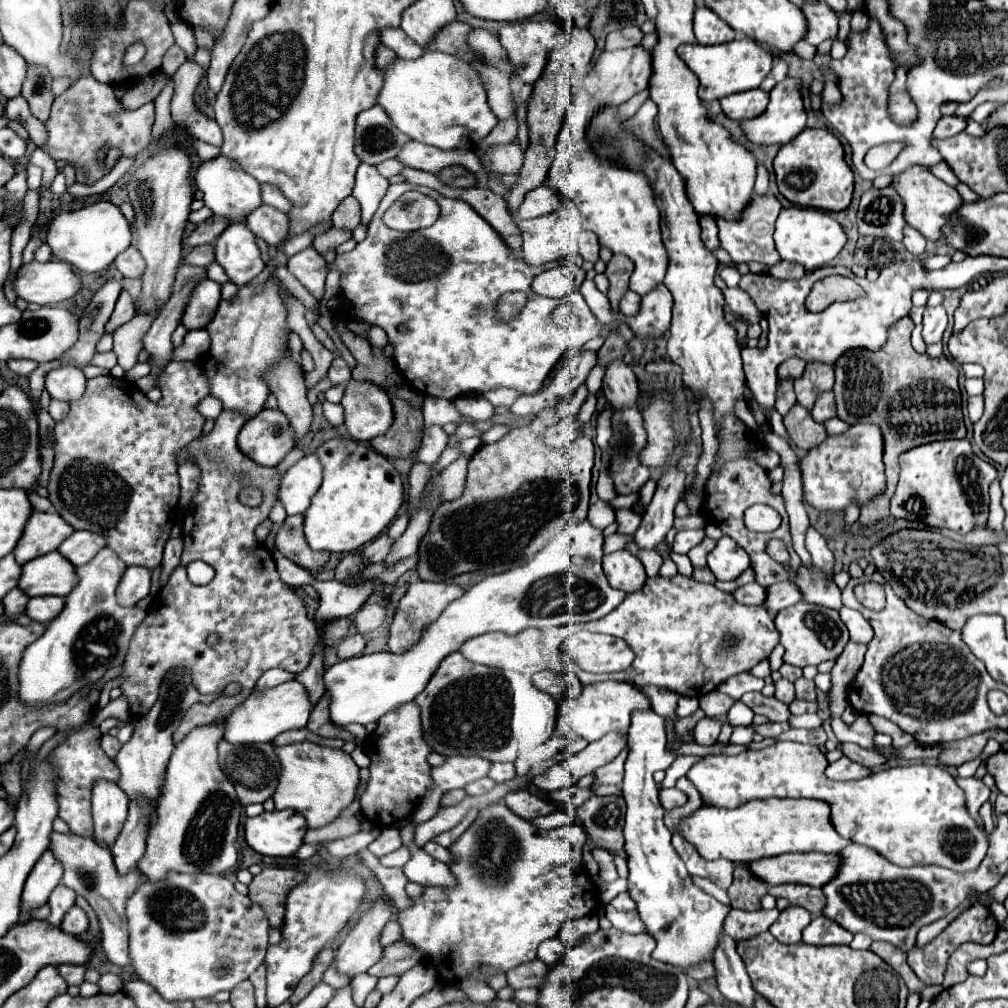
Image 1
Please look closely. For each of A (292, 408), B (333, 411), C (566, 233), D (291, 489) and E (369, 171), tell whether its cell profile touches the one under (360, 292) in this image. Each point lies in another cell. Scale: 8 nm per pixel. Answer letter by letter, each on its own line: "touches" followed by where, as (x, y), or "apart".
A: apart
B: apart
C: touches (534, 264)
D: apart
E: touches (378, 206)

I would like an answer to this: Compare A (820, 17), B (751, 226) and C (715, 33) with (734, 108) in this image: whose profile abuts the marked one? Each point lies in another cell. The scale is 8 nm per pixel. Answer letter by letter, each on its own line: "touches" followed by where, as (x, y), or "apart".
A: apart
B: apart
C: apart

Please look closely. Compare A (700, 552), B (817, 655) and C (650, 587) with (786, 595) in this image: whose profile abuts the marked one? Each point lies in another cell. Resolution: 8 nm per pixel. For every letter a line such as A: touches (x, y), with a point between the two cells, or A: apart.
A: apart
B: touches (786, 608)
C: touches (768, 611)

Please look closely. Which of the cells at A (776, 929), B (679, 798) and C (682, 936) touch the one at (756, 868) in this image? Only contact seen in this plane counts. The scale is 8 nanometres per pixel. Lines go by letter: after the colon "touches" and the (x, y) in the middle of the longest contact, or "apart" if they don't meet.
A: apart
B: apart
C: apart

